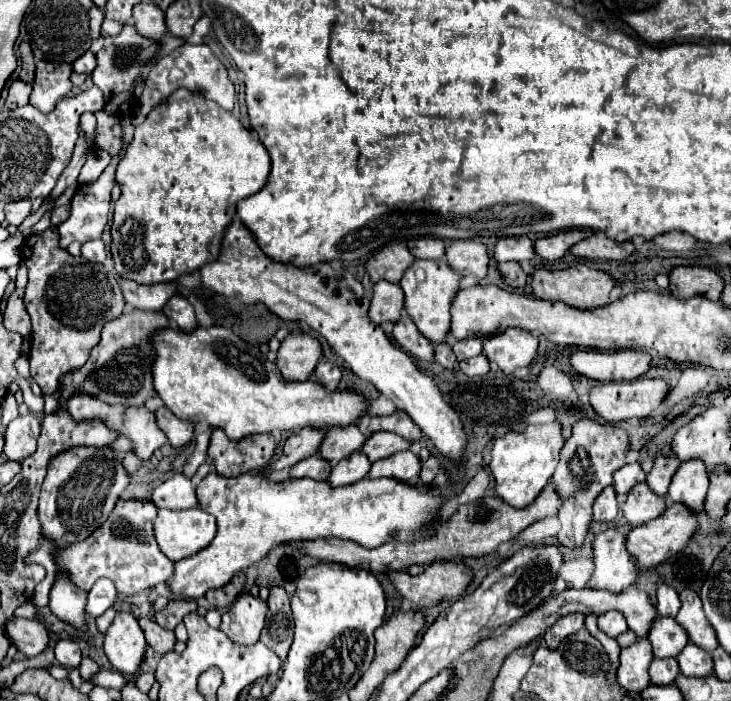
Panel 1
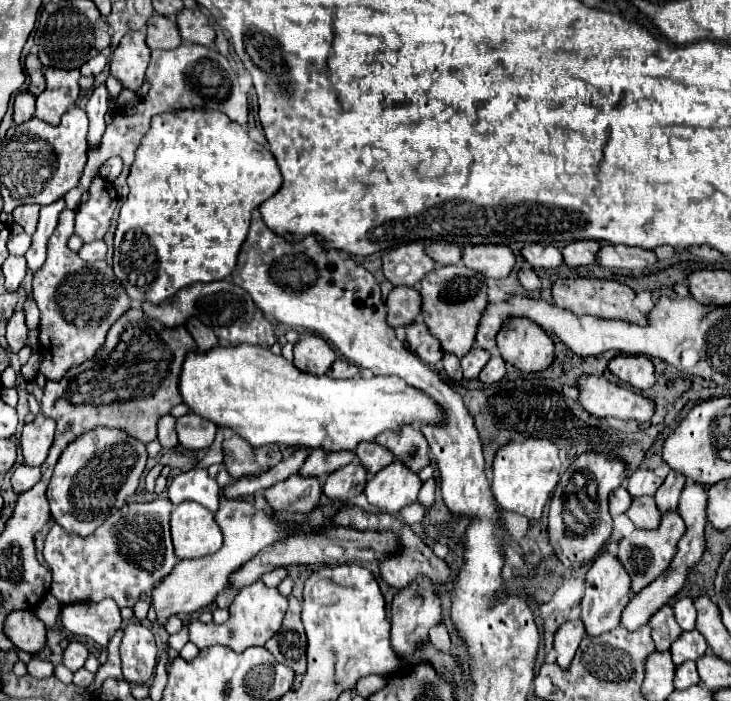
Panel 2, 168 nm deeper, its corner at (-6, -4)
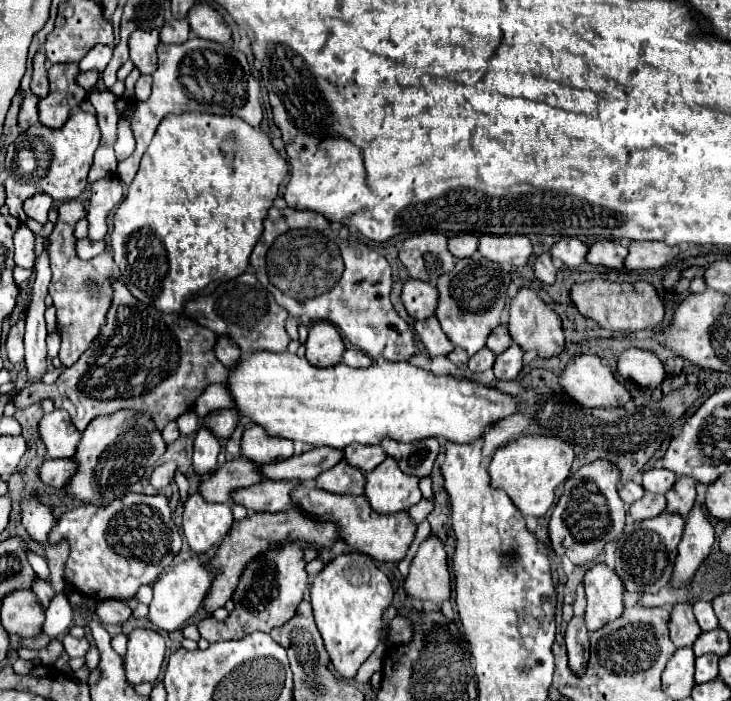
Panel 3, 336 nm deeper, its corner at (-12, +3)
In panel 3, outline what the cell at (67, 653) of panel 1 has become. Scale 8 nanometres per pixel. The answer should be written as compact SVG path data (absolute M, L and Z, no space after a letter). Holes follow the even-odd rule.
M68 633L64 635L62 643L64 643L64 647L66 647L68 657L84 657L86 651L88 651L88 647L90 647L90 643L88 643L86 639L76 639L76 637L68 635Z

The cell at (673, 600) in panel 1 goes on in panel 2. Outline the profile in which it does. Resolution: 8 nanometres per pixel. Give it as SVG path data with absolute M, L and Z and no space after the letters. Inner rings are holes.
M680 598L674 604L674 616L676 622L682 630L694 630L694 620L696 620L696 610L692 606L690 598Z

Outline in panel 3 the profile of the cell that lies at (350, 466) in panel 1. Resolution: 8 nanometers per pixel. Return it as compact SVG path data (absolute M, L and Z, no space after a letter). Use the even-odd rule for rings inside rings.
M340 461L332 469L318 475L316 487L338 495L362 495L364 481L366 479L360 473L360 469L348 465L346 461Z

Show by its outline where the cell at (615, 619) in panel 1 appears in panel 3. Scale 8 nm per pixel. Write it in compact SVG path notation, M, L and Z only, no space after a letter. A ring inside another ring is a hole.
M696 505L686 519L684 537L678 545L678 557L672 579L674 587L686 585L694 577L700 563L710 555L712 545L714 545L714 529L706 519L704 511Z

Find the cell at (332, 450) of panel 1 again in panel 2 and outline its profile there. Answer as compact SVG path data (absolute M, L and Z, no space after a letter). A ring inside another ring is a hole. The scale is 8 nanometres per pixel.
M314 448L310 452L310 456L306 458L300 474L302 476L316 476L316 478L322 478L322 476L328 476L332 474L334 470L350 464L354 460L354 452L346 452L346 450L340 450L340 452L326 452L324 448Z

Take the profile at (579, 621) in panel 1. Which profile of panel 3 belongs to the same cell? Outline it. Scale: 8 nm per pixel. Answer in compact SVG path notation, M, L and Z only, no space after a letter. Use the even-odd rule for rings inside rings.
M572 617L566 629L566 647L568 647L568 667L574 675L582 675L588 667L590 655L590 637L584 625L584 617Z

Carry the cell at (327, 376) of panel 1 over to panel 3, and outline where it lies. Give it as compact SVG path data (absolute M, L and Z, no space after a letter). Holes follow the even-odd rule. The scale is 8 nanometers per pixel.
M348 349L348 351L344 351L344 363L350 367L368 367L374 361L360 349Z

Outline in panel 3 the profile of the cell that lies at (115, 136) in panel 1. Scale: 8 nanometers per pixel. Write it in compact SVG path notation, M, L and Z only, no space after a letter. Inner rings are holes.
M190 37L182 45L158 45L158 69L152 73L152 95L146 101L136 103L136 113L132 117L132 133L136 137L136 151L132 157L122 161L116 169L116 175L126 185L132 183L140 159L150 145L156 127L168 113L212 113L212 115L232 115L248 121L252 127L260 127L262 123L262 107L258 103L260 85L250 75L246 59L242 59L236 51L222 47L218 43ZM196 53L200 55L196 61ZM224 57L230 57L230 79L224 79Z

